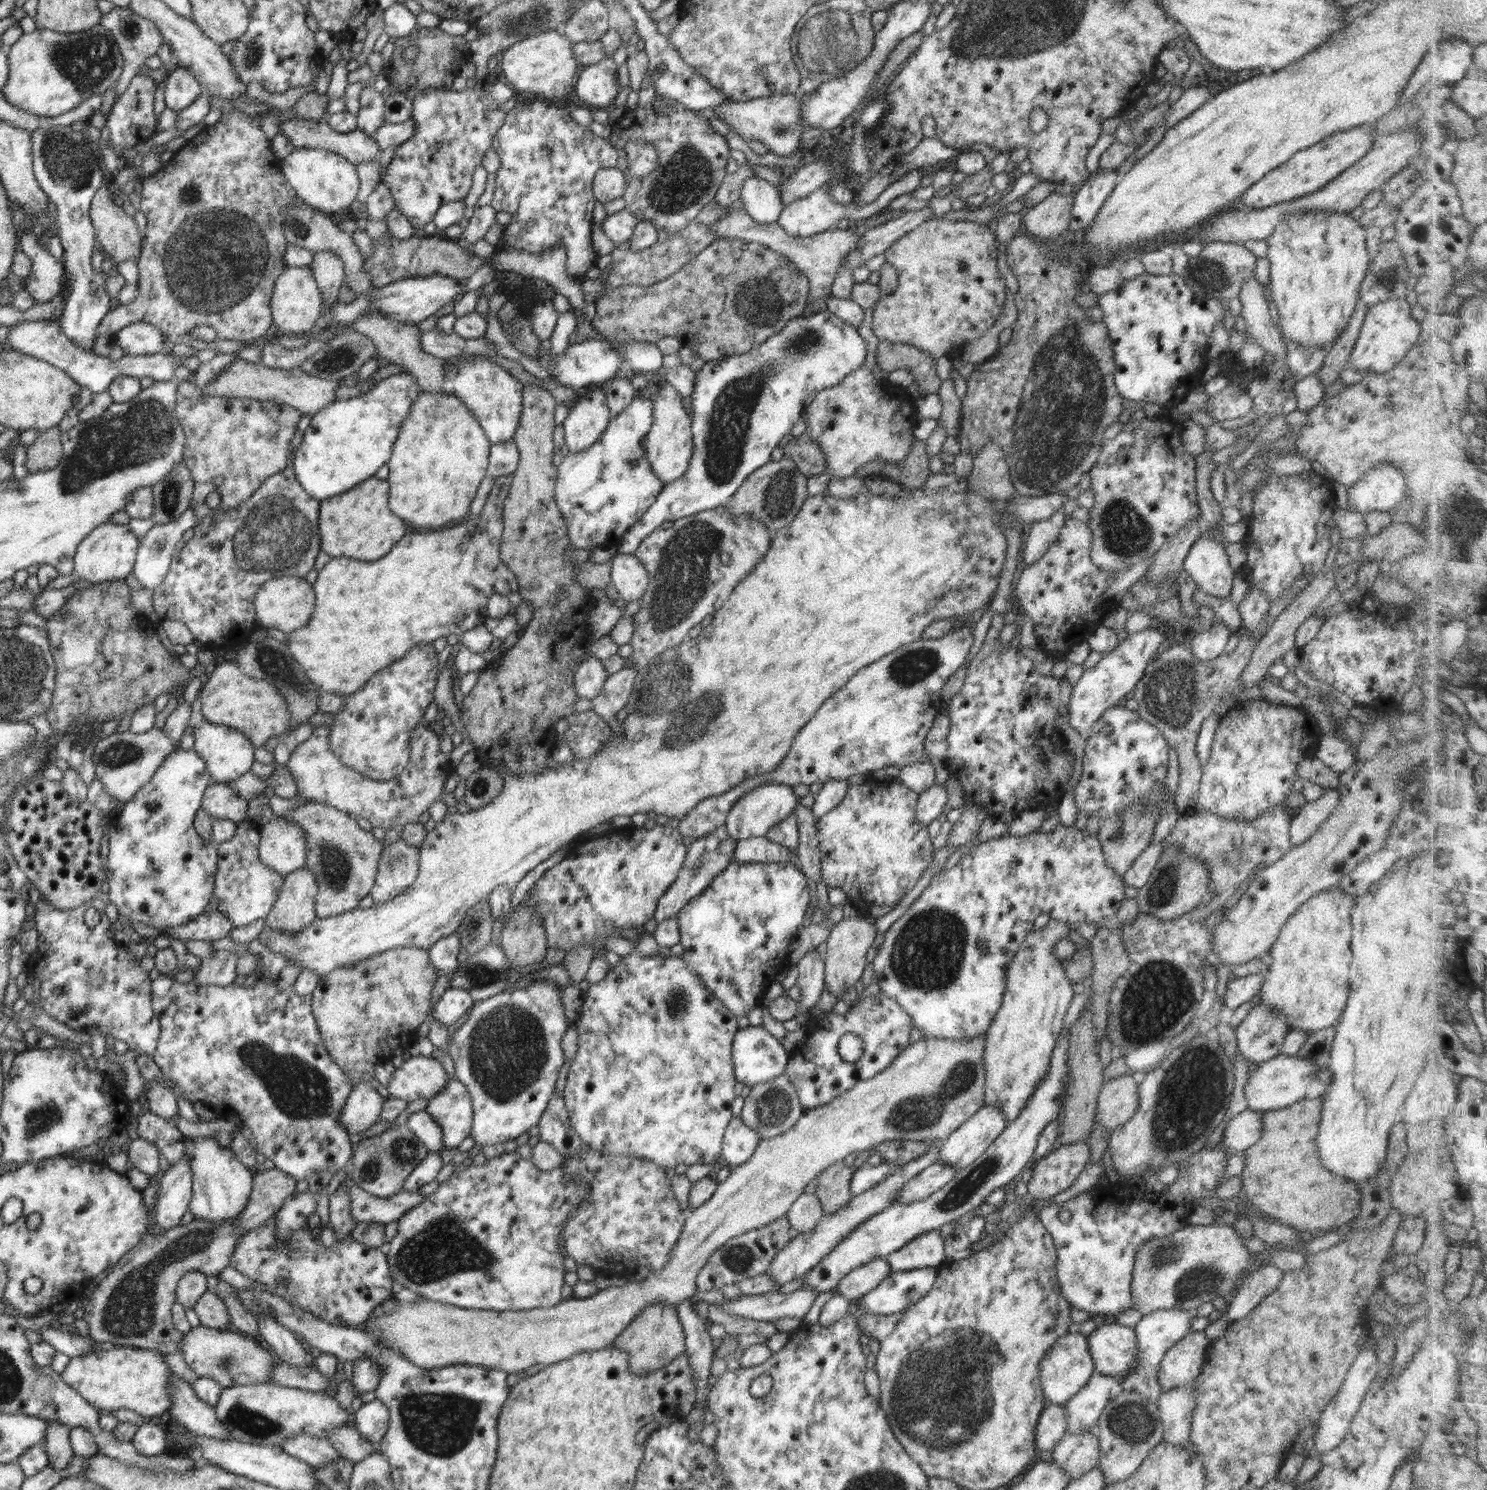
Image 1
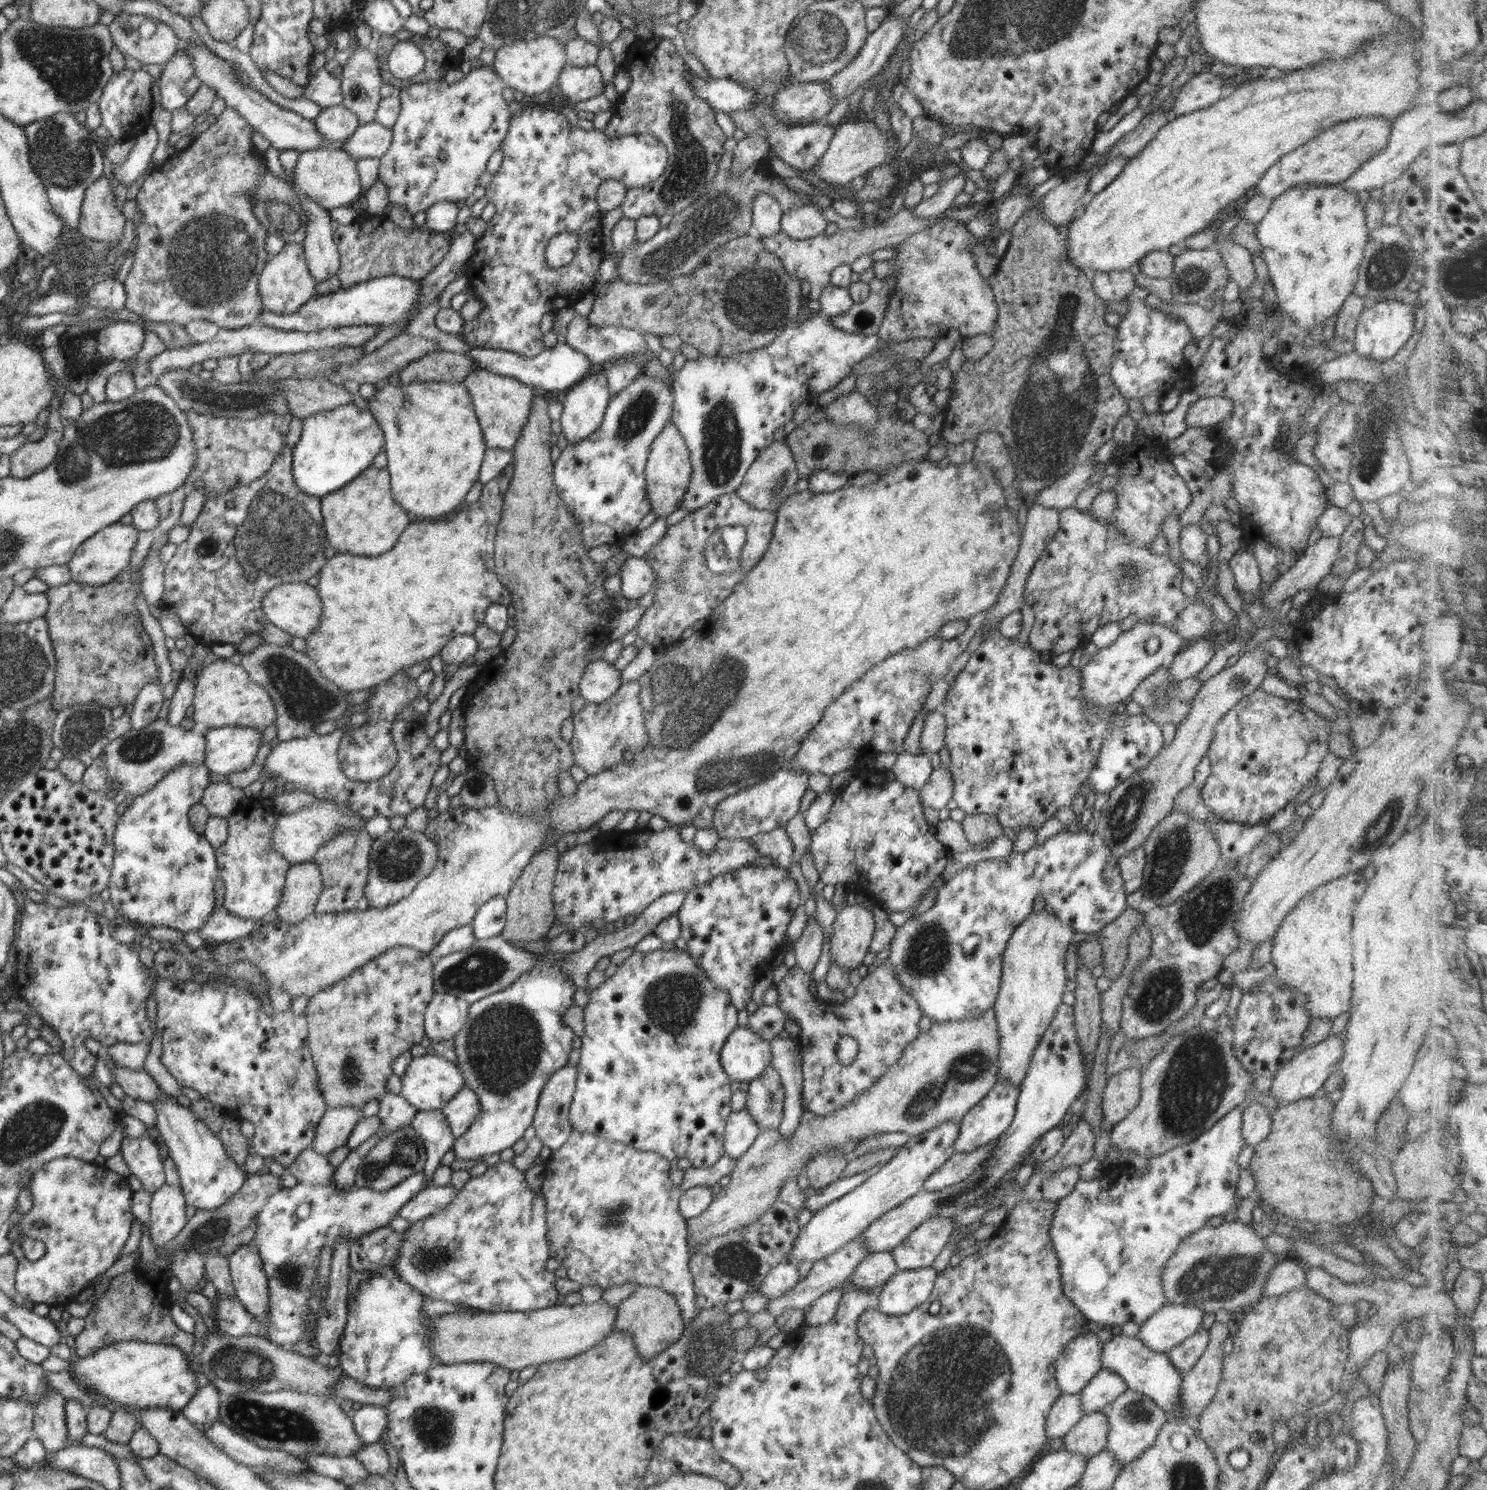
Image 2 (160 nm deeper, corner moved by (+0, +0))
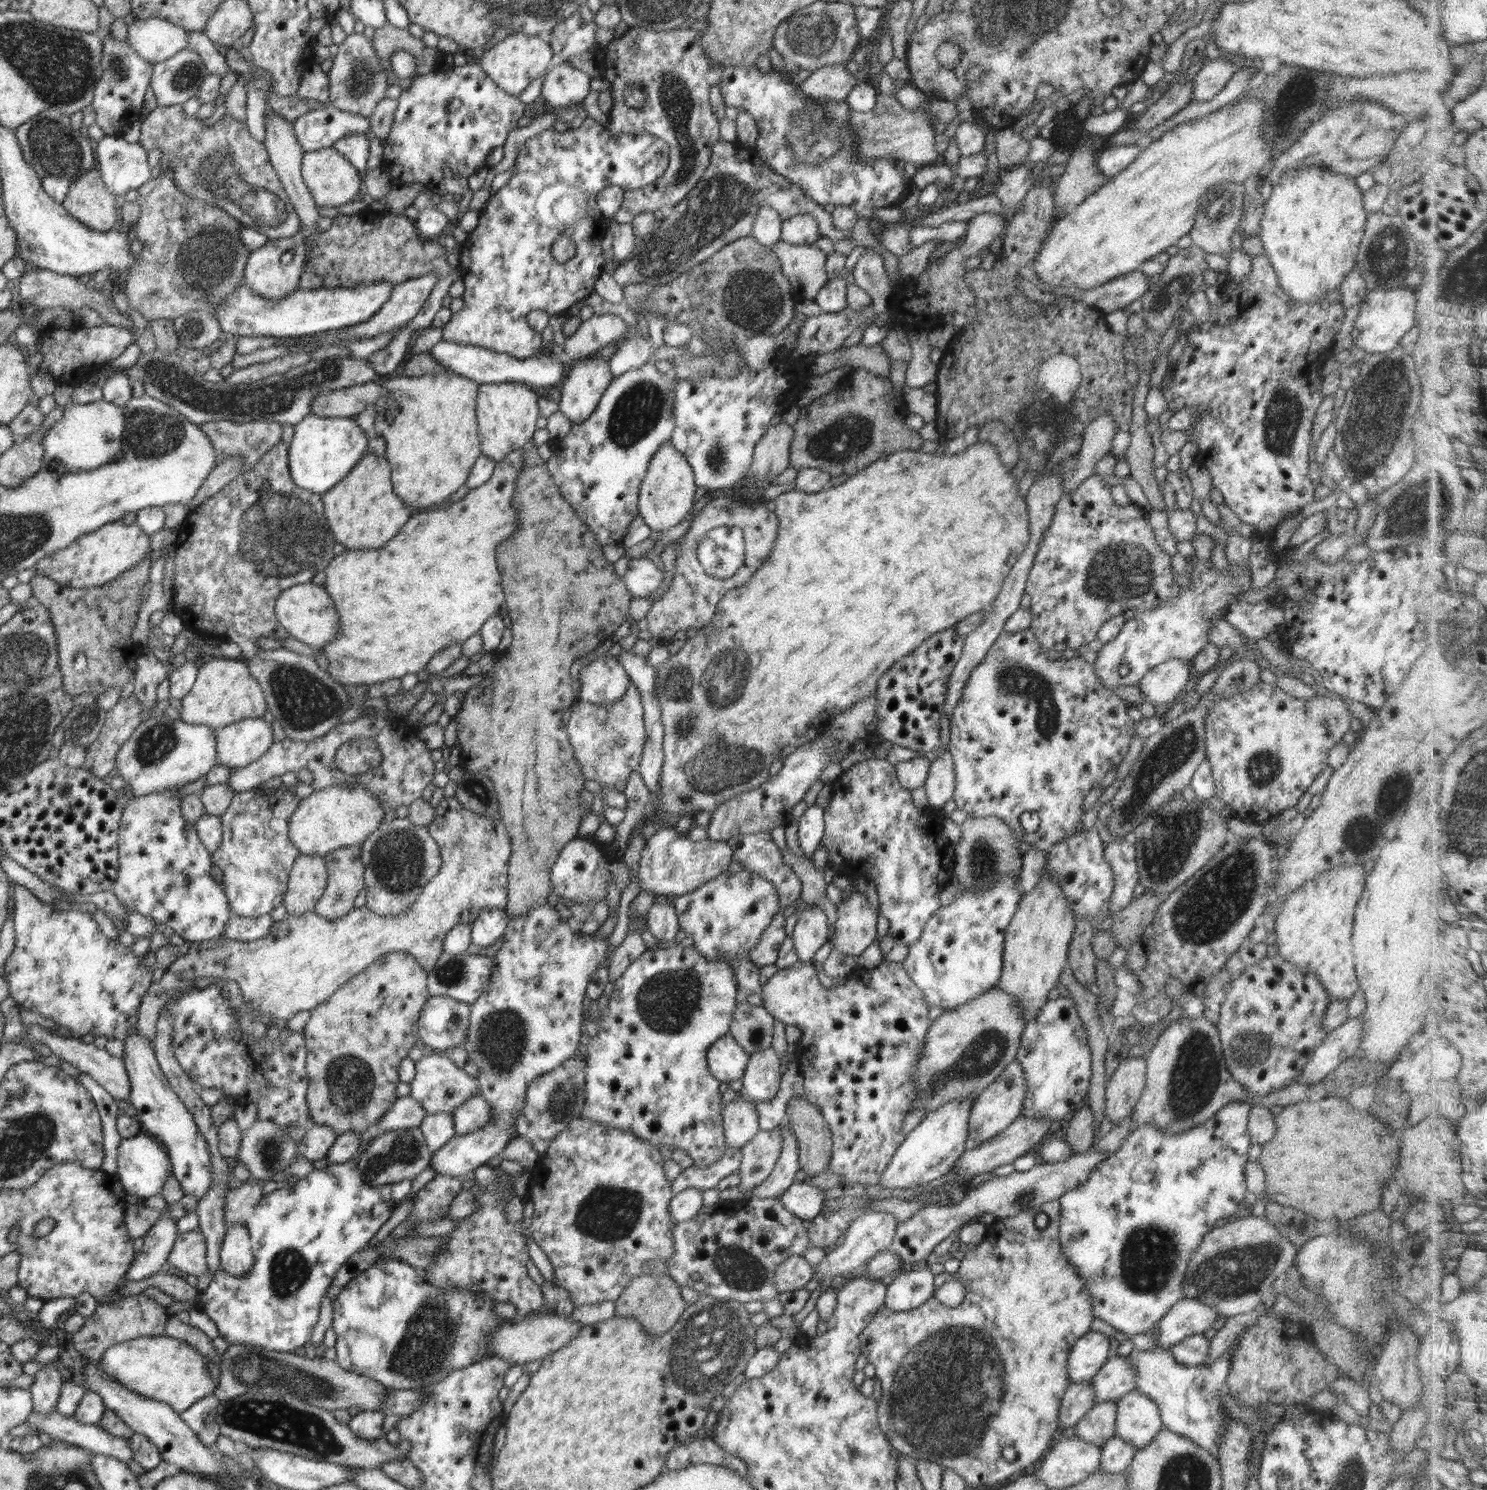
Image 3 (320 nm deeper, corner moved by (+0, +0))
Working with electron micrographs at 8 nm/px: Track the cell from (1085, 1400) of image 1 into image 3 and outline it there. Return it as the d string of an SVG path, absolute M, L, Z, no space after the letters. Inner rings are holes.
M1110 1357L1091 1378L1098 1401L1120 1400L1137 1388L1135 1368L1127 1357Z

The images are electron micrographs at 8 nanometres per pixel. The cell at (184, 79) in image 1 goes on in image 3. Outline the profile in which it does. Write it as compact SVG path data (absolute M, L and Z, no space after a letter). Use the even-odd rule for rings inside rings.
M185 49L154 65L150 86L158 105L180 106L196 96L208 75L200 56Z

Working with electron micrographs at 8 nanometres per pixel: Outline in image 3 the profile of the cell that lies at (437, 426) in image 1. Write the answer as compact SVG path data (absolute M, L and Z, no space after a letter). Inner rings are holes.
M442 370L417 377L402 375L402 378L382 379L382 392L374 404L376 417L372 434L386 442L383 457L391 466L393 491L407 505L420 510L437 508L465 484L472 465L481 455L476 414L478 387L479 384L469 378Z

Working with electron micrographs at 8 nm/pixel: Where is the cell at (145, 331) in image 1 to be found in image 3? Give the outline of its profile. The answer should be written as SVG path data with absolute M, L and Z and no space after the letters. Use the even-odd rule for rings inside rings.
M105 324L92 328L71 328L70 330L48 327L41 332L39 352L41 352L42 360L36 367L50 372L57 385L67 384L75 387L86 382L89 376L100 367L118 358L129 344L135 342L136 338L133 333L129 328Z

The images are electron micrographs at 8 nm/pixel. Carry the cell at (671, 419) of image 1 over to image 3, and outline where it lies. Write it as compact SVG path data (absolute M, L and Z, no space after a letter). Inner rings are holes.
M667 440L650 460L642 479L639 488L639 516L644 519L650 531L666 532L683 522L690 513L696 488L693 468L688 464L686 457Z

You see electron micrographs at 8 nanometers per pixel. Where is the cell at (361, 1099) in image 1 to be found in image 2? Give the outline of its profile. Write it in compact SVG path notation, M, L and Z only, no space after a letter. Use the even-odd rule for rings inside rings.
M362 1106L328 1107L316 1128L316 1138L311 1149L327 1156L347 1144L354 1126L358 1124L357 1120L362 1117L362 1109Z

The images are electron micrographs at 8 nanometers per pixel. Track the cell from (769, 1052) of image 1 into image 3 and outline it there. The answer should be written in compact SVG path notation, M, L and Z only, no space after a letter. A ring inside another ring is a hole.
M729 1033L712 1044L708 1051L710 1075L721 1082L729 1083L744 1076L750 1055L734 1040Z

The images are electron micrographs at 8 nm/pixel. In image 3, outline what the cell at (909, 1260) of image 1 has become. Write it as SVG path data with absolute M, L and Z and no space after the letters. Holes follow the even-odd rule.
M1090 1147L1083 1153L1074 1153L1066 1160L1058 1163L1038 1162L1026 1172L1014 1171L1009 1176L994 1177L973 1189L965 1192L964 1198L958 1204L943 1205L926 1204L920 1206L918 1211L907 1221L897 1223L890 1249L900 1258L901 1262L921 1267L937 1244L951 1237L959 1231L959 1227L979 1220L983 1214L992 1214L995 1218L1016 1216L1025 1209L1039 1210L1041 1205L1052 1199L1059 1199L1065 1192L1081 1185L1097 1164L1105 1159L1105 1154Z

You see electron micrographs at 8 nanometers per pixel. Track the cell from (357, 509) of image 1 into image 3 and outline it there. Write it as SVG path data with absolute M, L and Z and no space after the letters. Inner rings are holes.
M364 454L354 468L322 495L324 514L336 542L348 550L382 548L400 532L412 514L394 491L391 466L383 456Z

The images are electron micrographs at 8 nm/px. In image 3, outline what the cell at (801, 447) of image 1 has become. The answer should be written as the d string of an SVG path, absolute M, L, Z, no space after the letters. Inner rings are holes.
M863 368L854 369L840 380L838 386L826 390L822 397L799 410L797 422L793 425L794 438L789 448L789 464L797 471L813 468L834 477L841 474L852 476L875 460L896 451L919 451L924 440L919 431L910 429L904 422L907 414L905 400L902 395L896 396L894 384L889 378L875 375Z

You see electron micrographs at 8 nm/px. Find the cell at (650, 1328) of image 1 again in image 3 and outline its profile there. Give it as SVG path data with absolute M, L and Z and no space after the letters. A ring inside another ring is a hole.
M642 1274L630 1280L624 1292L615 1300L615 1314L621 1317L633 1316L647 1333L659 1337L678 1322L688 1305L680 1291L681 1286L669 1276Z

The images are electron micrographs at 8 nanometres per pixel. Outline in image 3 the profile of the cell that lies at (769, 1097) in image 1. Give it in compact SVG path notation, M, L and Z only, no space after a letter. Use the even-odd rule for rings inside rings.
M770 1046L759 1054L750 1055L748 1068L742 1076L741 1092L754 1101L769 1101L778 1092L781 1068L778 1054Z

